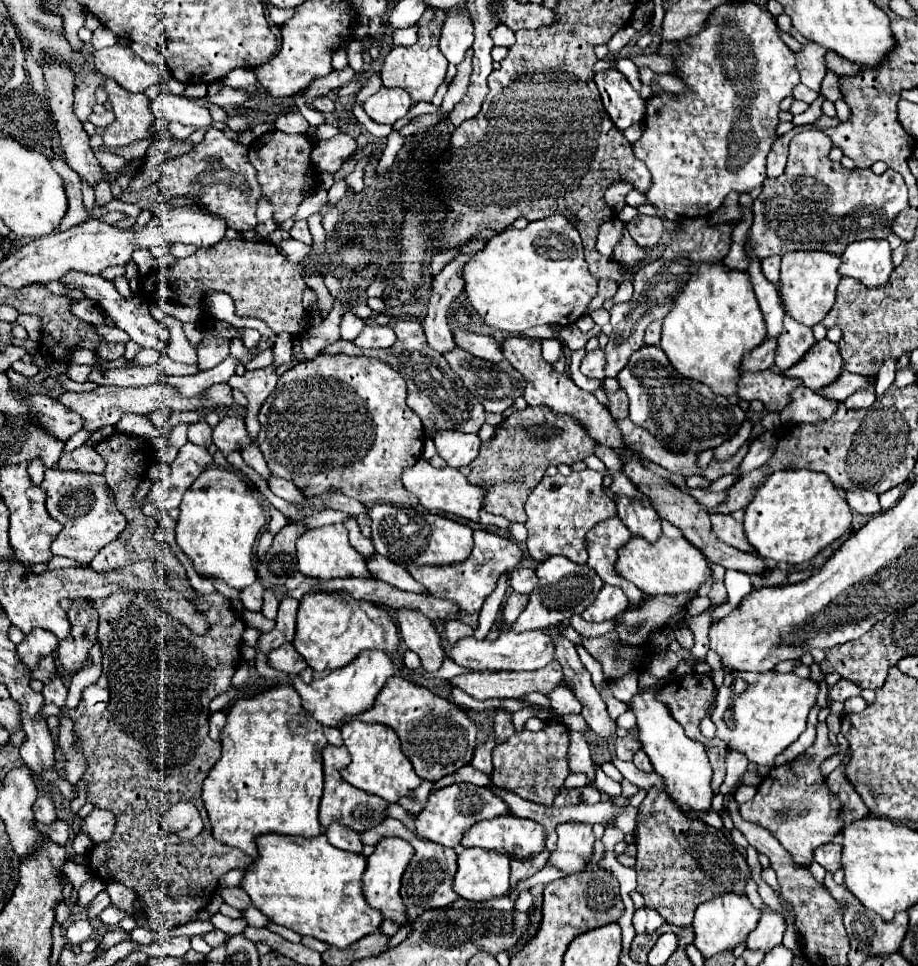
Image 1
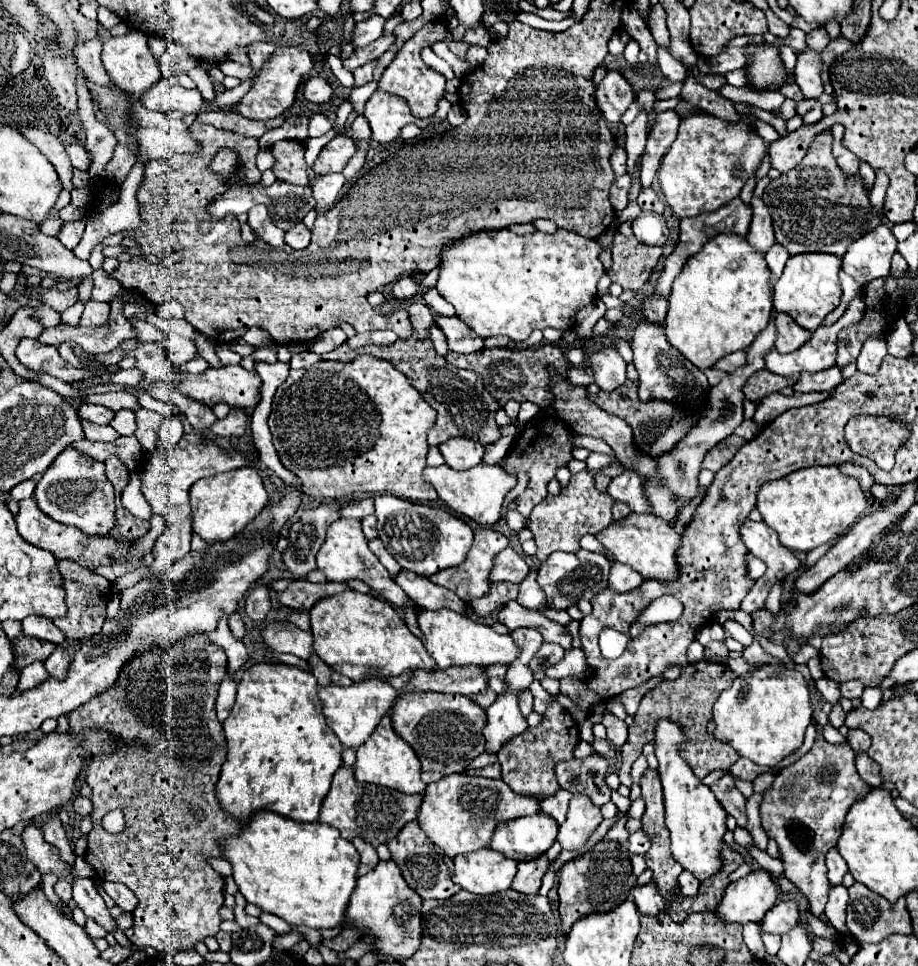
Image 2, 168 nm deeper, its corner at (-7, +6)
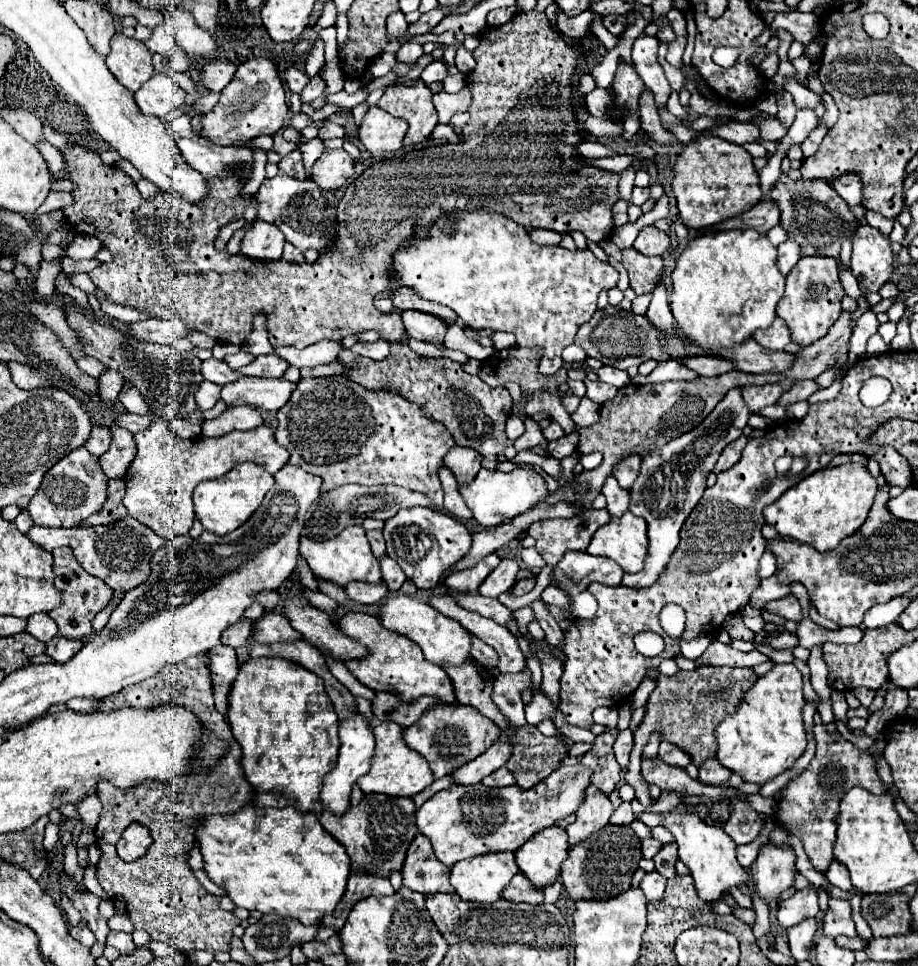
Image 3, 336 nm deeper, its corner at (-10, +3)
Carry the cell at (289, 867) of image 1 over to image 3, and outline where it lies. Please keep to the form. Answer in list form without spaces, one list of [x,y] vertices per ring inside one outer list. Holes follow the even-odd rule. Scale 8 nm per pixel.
[[[245,806],[229,816],[207,816],[197,828],[197,842],[205,856],[207,876],[225,888],[237,906],[245,910],[259,910],[261,914],[295,918],[305,926],[321,926],[323,918],[333,914],[351,872],[349,854],[345,854],[341,842],[333,840],[333,836],[321,828],[317,814],[299,814],[295,808]]]

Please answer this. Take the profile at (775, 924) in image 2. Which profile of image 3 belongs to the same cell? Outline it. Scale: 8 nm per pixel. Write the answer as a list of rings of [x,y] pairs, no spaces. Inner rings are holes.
[[[797,890],[795,896],[781,902],[777,910],[777,920],[779,920],[779,926],[791,928],[803,922],[805,918],[815,918],[817,914],[819,914],[817,894],[811,890]]]

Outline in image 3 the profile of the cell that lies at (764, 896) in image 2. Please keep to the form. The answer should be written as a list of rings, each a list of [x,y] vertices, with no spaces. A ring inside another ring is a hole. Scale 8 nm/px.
[[[761,846],[757,860],[751,864],[753,898],[779,900],[779,894],[793,886],[795,870],[795,852],[789,846]]]

